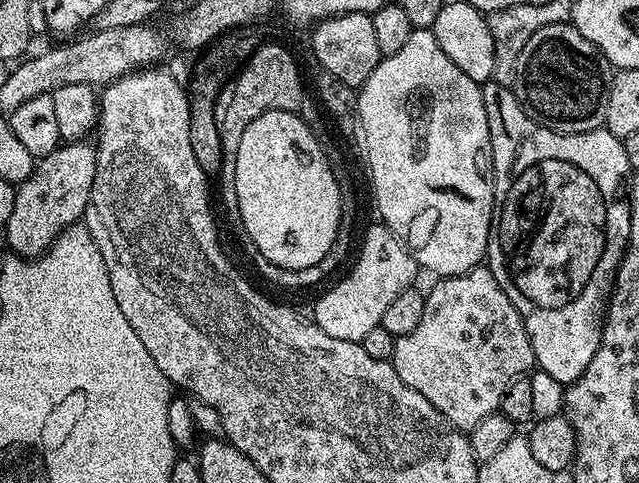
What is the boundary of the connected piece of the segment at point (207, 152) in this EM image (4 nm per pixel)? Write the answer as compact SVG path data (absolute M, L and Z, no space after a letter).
M243 26L233 29L229 32L223 32L217 40L213 41L201 53L202 56L194 64L194 73L190 76L190 84L186 88L186 97L188 98L188 110L190 111L190 121L188 122L188 138L192 138L192 154L196 154L196 162L200 162L200 170L208 178L216 178L220 174L222 165L222 147L220 146L220 130L216 130L216 102L224 90L224 86L229 84L235 76L238 75L246 59L250 57L255 50L264 42L264 36L257 32L257 27Z

